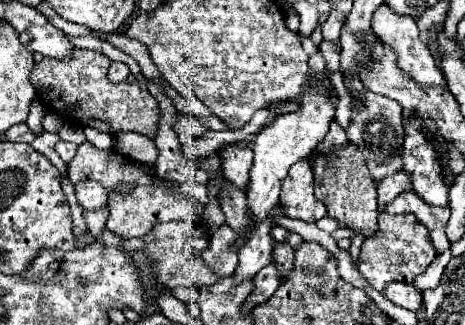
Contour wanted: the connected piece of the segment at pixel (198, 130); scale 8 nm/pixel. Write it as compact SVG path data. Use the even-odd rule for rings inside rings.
M178 114L178 120L174 124L174 130L180 138L180 142L186 146L190 140L202 136L208 128L196 118L196 116L190 116L190 114Z

